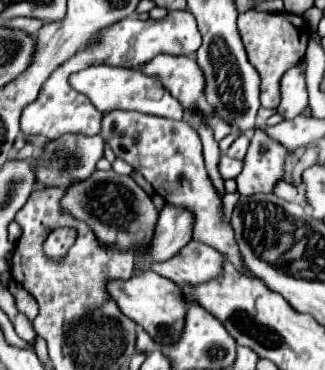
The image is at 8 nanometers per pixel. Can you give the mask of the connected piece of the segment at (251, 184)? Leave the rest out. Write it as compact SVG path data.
M256 128L250 138L244 168L236 178L240 196L272 192L274 184L284 176L286 154L288 150L280 142L270 138L262 128Z

